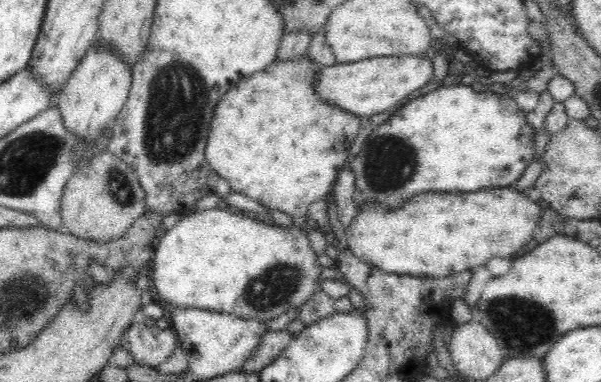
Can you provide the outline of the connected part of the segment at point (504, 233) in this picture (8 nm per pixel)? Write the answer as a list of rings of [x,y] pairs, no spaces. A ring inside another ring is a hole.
[[[507,186],[500,188],[485,188],[469,193],[419,193],[415,197],[411,197],[409,201],[403,201],[399,207],[395,209],[388,209],[384,203],[361,203],[361,207],[357,206],[357,215],[353,217],[353,221],[349,223],[349,227],[345,227],[345,239],[347,240],[348,249],[361,258],[367,261],[371,266],[380,269],[387,273],[394,273],[397,275],[406,275],[411,277],[422,278],[446,278],[467,270],[475,269],[475,267],[483,265],[489,257],[513,257],[516,251],[519,251],[534,235],[544,230],[542,223],[539,221],[541,215],[541,207],[537,202],[525,197],[521,192],[515,188]]]

